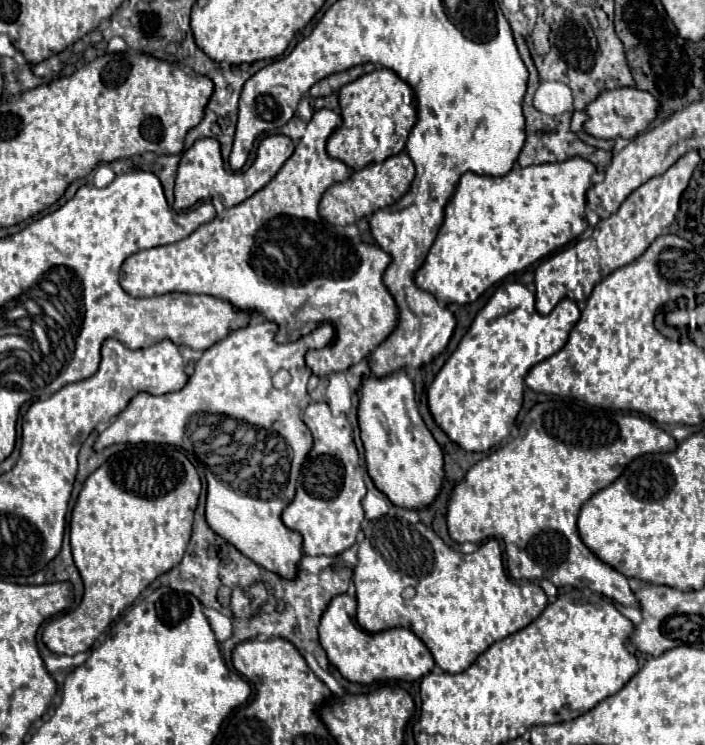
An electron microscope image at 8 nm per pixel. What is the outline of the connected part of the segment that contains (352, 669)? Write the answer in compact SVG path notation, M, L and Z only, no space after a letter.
M347 593L335 597L329 607L325 609L319 625L319 641L325 649L329 661L339 669L339 673L353 683L371 685L375 681L417 681L423 675L431 673L435 667L431 651L411 633L411 629L389 629L381 633L367 633L363 631L355 617L355 599Z

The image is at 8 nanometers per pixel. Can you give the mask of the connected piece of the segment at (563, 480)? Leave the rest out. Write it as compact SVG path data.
M559 399L537 403L521 423L519 437L507 443L503 449L493 451L489 457L475 463L465 479L453 489L447 507L449 535L457 543L485 541L487 537L499 537L507 547L507 571L519 579L549 579L553 585L577 585L583 583L589 589L607 595L609 599L639 609L639 601L629 587L625 575L601 561L579 537L577 517L581 505L597 491L611 485L623 469L639 455L673 451L677 441L657 427L653 421L637 415L617 415L617 411L607 411L591 407L583 401Z

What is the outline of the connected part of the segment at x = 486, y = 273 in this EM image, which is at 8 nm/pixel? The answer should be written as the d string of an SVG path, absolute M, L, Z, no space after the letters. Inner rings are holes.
M573 157L563 163L543 163L529 165L525 169L515 167L503 177L481 177L475 173L465 173L457 183L453 197L445 207L445 221L439 229L439 235L423 263L415 273L417 287L433 293L439 301L447 303L473 303L483 295L491 285L505 279L511 273L523 271L551 251L571 243L587 229L585 221L586 192L591 187L591 175L595 167L581 159Z

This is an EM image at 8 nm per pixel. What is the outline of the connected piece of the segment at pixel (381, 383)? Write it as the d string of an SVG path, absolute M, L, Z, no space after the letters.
M405 371L391 373L385 379L363 379L359 427L367 471L375 487L383 491L397 507L411 511L429 507L443 489L443 451L417 411L413 383Z

